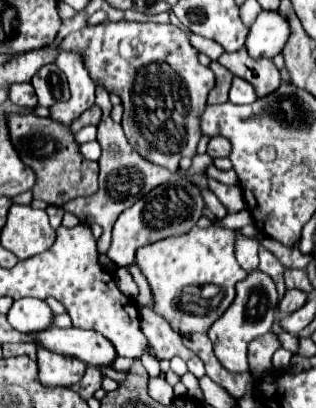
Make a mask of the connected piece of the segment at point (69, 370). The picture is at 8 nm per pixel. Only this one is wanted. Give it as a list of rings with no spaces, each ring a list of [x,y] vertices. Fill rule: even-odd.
[[[39,347],[37,351],[37,365],[41,383],[49,387],[71,387],[81,381],[87,369],[87,365],[77,357],[59,355],[45,347]]]

